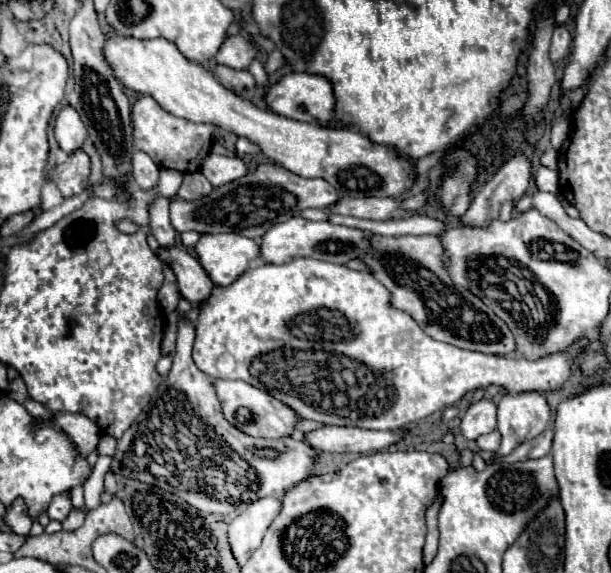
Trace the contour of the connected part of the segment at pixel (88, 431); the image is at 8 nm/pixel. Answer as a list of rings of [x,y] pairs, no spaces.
[[[57,414],[53,416],[53,422],[69,434],[69,438],[75,442],[79,450],[79,456],[85,458],[97,448],[101,434],[99,434],[99,428],[89,418],[81,414]]]

